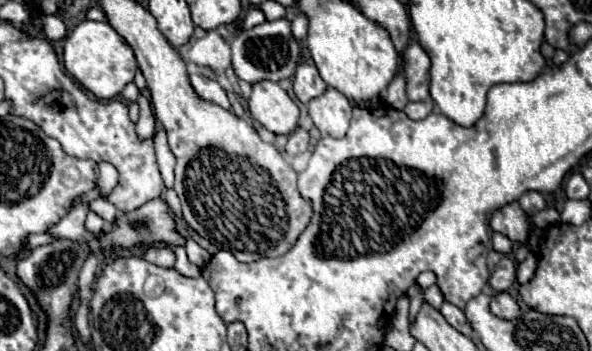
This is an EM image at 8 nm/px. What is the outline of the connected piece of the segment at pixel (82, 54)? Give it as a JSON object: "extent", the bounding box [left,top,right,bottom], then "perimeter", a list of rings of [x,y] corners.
{"extent":[63,22,137,100],"perimeter":[[[81,22],[73,34],[67,36],[63,46],[63,64],[67,72],[91,94],[95,94],[101,100],[111,100],[113,96],[119,96],[125,84],[129,84],[135,78],[137,72],[137,60],[131,50],[131,46],[125,42],[123,36],[119,36],[109,22]]]}

